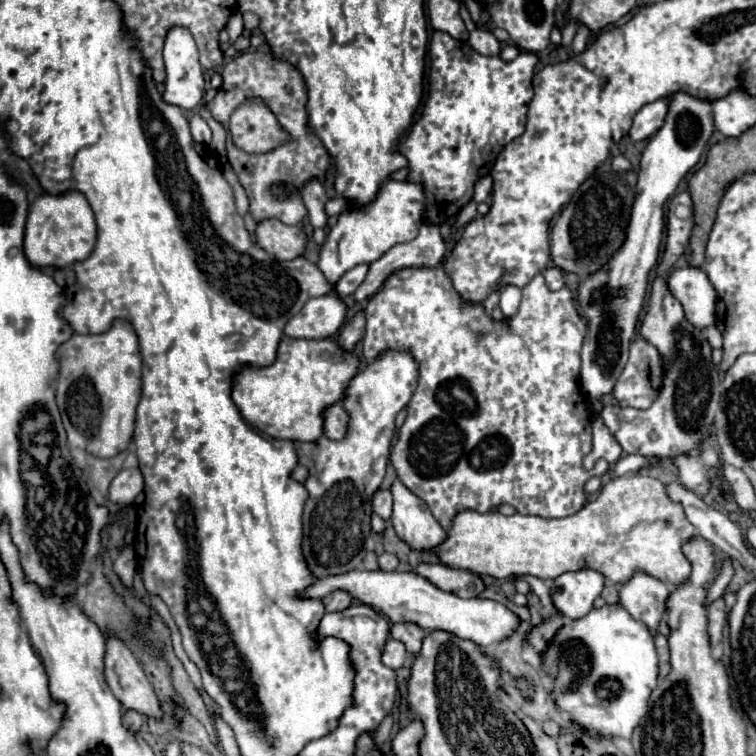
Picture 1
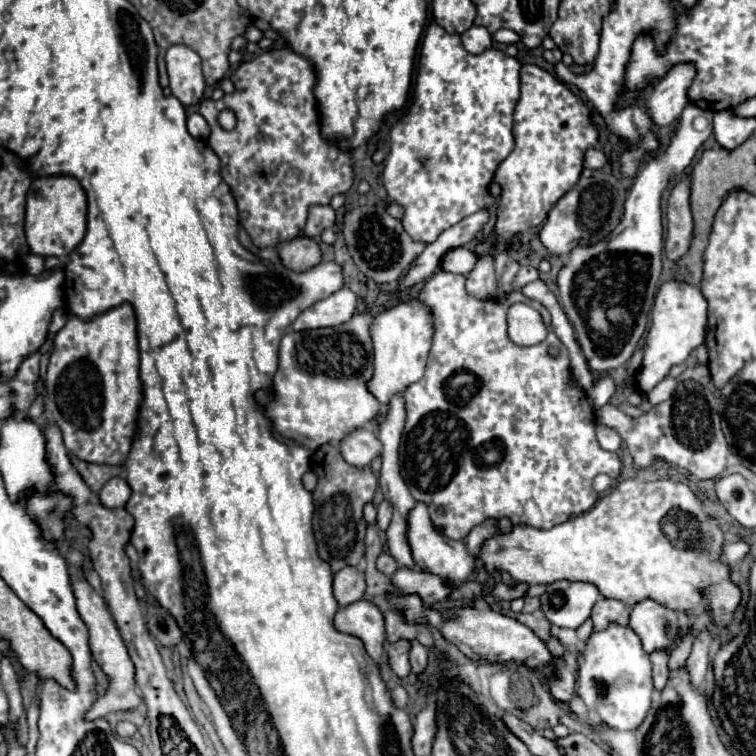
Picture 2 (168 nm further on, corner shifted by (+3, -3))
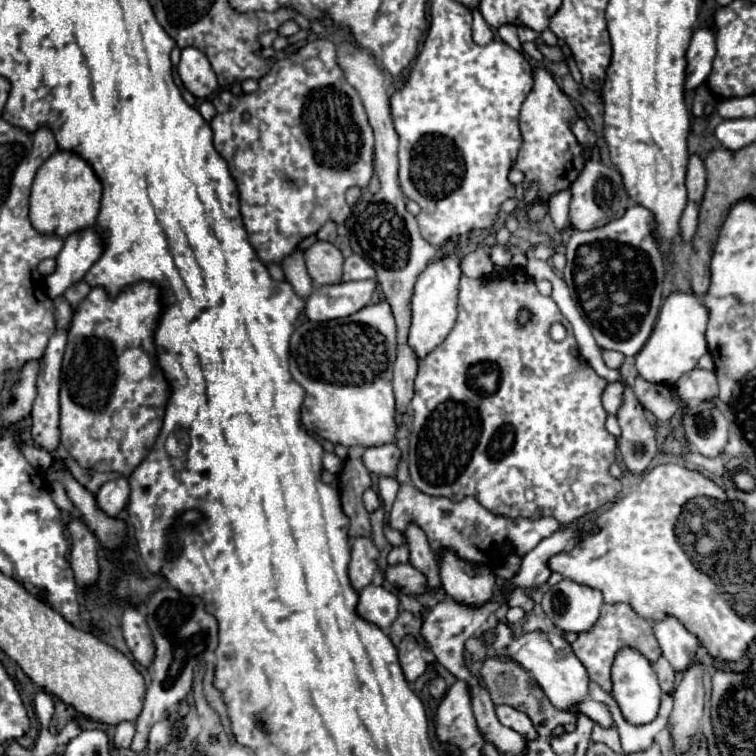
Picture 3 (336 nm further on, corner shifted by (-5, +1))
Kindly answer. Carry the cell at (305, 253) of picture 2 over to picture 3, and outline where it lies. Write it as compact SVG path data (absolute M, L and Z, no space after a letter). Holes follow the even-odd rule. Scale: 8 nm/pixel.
M317 240L311 248L305 250L305 266L317 286L337 284L341 280L343 254L331 242Z

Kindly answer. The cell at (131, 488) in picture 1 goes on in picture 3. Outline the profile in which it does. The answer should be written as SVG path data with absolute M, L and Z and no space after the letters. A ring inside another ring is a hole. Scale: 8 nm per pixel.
M127 478L109 480L97 492L97 504L107 516L117 516L129 502L129 482Z

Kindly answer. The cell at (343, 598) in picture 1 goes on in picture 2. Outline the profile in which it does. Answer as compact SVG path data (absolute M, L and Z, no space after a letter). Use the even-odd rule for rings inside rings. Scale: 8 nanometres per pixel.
M357 566L341 568L333 578L333 592L339 606L349 606L365 594L365 574Z

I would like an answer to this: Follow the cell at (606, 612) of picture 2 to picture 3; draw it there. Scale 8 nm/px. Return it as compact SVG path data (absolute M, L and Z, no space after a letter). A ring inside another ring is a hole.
M617 602L617 604L603 604L601 606L601 616L597 620L597 624L589 630L589 632L581 632L579 638L573 642L573 652L575 656L583 662L583 666L589 672L589 678L593 682L597 682L605 692L611 692L611 680L609 680L609 668L611 662L617 654L619 648L623 646L633 646L637 648L647 660L657 662L657 658L661 656L661 648L653 636L651 630L653 622L641 618L629 604L625 602Z

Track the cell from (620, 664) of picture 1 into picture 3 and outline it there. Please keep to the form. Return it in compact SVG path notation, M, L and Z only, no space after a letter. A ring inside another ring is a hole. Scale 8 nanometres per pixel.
M621 648L621 652L617 652L613 668L611 668L611 696L615 698L617 706L623 712L623 718L633 724L647 724L651 720L655 720L657 710L659 710L659 700L661 700L661 688L657 682L657 674L653 670L653 664L649 660L645 660L645 656L641 656L641 652L637 652L637 648Z

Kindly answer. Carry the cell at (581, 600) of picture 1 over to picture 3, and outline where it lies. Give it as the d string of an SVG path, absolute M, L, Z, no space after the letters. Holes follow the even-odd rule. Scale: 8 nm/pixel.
M561 580L543 594L545 616L565 632L585 632L597 618L603 604L603 594L591 586L573 580Z

